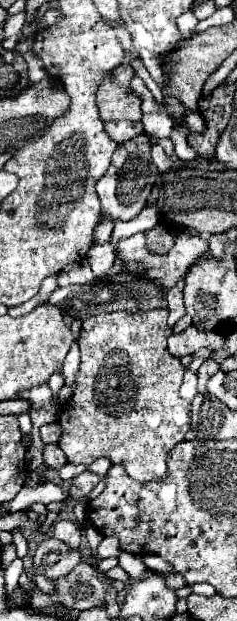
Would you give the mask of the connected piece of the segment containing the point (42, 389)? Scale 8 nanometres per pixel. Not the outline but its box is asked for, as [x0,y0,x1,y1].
[20,383,60,439]

